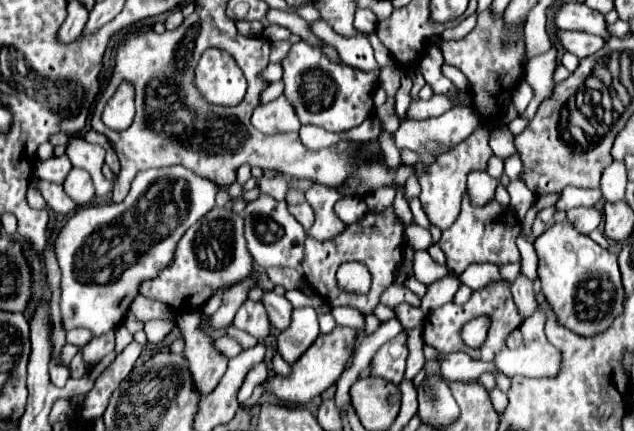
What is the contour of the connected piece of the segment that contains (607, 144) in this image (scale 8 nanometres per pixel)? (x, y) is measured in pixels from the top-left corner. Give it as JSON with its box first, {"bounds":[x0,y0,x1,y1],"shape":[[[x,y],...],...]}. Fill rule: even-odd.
{"bounds":[514,60,616,194],"shape":[[[580,60],[580,66],[576,72],[570,74],[568,80],[556,84],[552,96],[544,100],[534,116],[534,120],[528,124],[528,128],[516,136],[514,144],[520,152],[520,158],[524,162],[524,182],[534,194],[550,194],[550,192],[562,192],[564,186],[580,186],[580,188],[598,188],[602,170],[612,162],[612,142],[616,138],[616,128],[608,130],[598,144],[590,146],[590,150],[576,146],[568,146],[568,142],[562,140],[560,134],[560,112],[564,104],[582,88],[588,74],[584,72],[584,60]]]}

